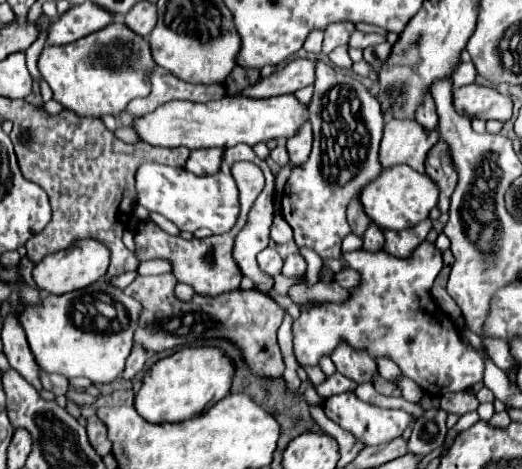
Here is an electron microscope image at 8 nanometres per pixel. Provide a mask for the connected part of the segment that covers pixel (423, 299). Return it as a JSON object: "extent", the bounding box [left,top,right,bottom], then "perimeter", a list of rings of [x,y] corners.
{"extent":[294,243,486,395],"perimeter":[[[420,243],[408,259],[364,249],[348,251],[342,259],[362,275],[362,285],[352,291],[348,303],[324,303],[294,321],[294,353],[300,365],[318,365],[320,357],[330,355],[340,339],[346,339],[352,347],[366,347],[372,357],[388,355],[406,377],[430,395],[466,391],[482,381],[486,357],[462,341],[456,325],[428,293],[442,269],[442,253],[432,243]]]}

